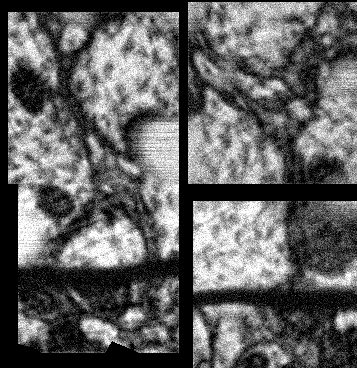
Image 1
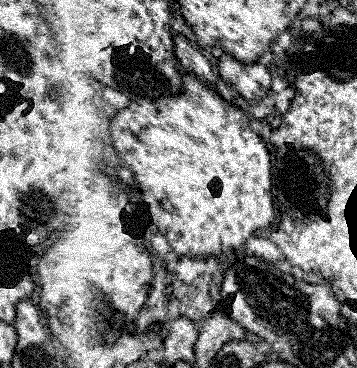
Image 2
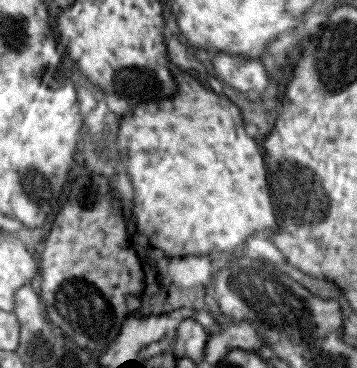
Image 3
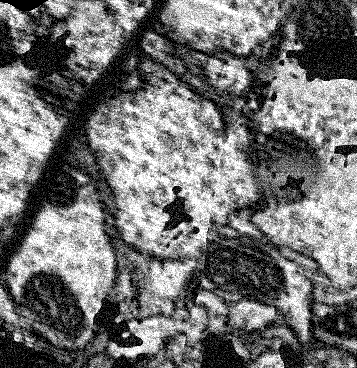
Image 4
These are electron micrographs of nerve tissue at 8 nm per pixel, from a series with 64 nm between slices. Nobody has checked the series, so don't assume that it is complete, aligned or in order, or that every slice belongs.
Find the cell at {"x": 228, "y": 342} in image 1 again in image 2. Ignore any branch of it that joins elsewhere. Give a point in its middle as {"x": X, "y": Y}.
{"x": 215, "y": 333}

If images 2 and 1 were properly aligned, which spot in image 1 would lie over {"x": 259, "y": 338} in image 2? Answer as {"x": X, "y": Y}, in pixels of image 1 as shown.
{"x": 280, "y": 341}

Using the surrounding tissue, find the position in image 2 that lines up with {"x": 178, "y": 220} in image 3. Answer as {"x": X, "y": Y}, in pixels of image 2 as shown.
{"x": 186, "y": 210}

